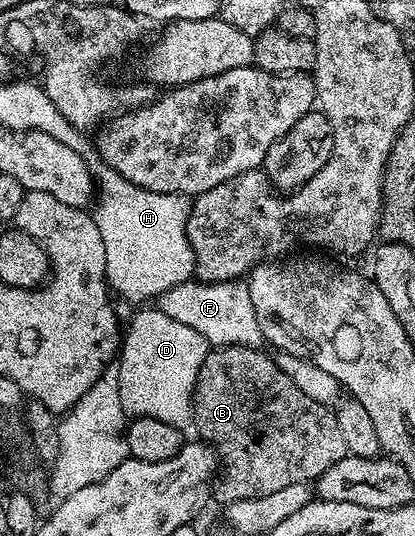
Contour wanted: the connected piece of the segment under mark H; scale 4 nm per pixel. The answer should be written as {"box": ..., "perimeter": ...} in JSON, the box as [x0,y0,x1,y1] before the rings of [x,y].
{"box":[92,165,194,304],"perimeter":[[[103,165],[101,169],[102,171],[99,169],[96,174],[97,181],[100,183],[100,193],[97,195],[96,205],[92,210],[92,217],[96,224],[96,228],[100,232],[100,238],[104,240],[104,248],[106,249],[106,280],[109,289],[113,291],[115,295],[118,293],[120,297],[127,298],[130,302],[142,302],[138,304],[149,303],[146,302],[149,298],[151,298],[151,300],[157,300],[162,294],[168,292],[169,289],[191,277],[192,267],[194,265],[194,249],[190,247],[190,238],[186,234],[186,222],[190,219],[191,199],[185,194],[150,192],[144,188],[140,188],[136,184],[132,184],[128,180],[124,180],[124,176],[117,174],[110,166]]]}

